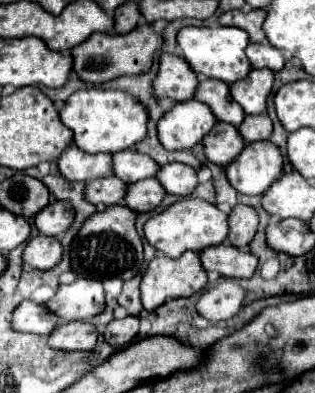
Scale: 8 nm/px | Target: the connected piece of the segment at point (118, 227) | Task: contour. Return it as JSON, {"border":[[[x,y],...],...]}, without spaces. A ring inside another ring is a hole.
{"border":[[[125,204],[109,206],[103,212],[89,216],[79,234],[71,244],[71,266],[79,276],[105,280],[105,278],[123,278],[129,280],[139,274],[143,266],[143,240],[135,228],[137,212],[125,208]]]}

